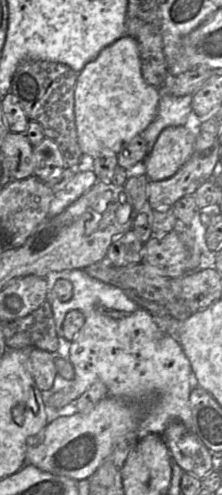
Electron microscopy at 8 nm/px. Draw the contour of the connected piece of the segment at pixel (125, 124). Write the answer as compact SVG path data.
M125 35L106 46L97 58L88 62L78 73L74 90L74 116L78 144L84 154L92 159L103 155L117 155L122 146L143 132L154 120L160 89L149 85L142 76L137 41Z

